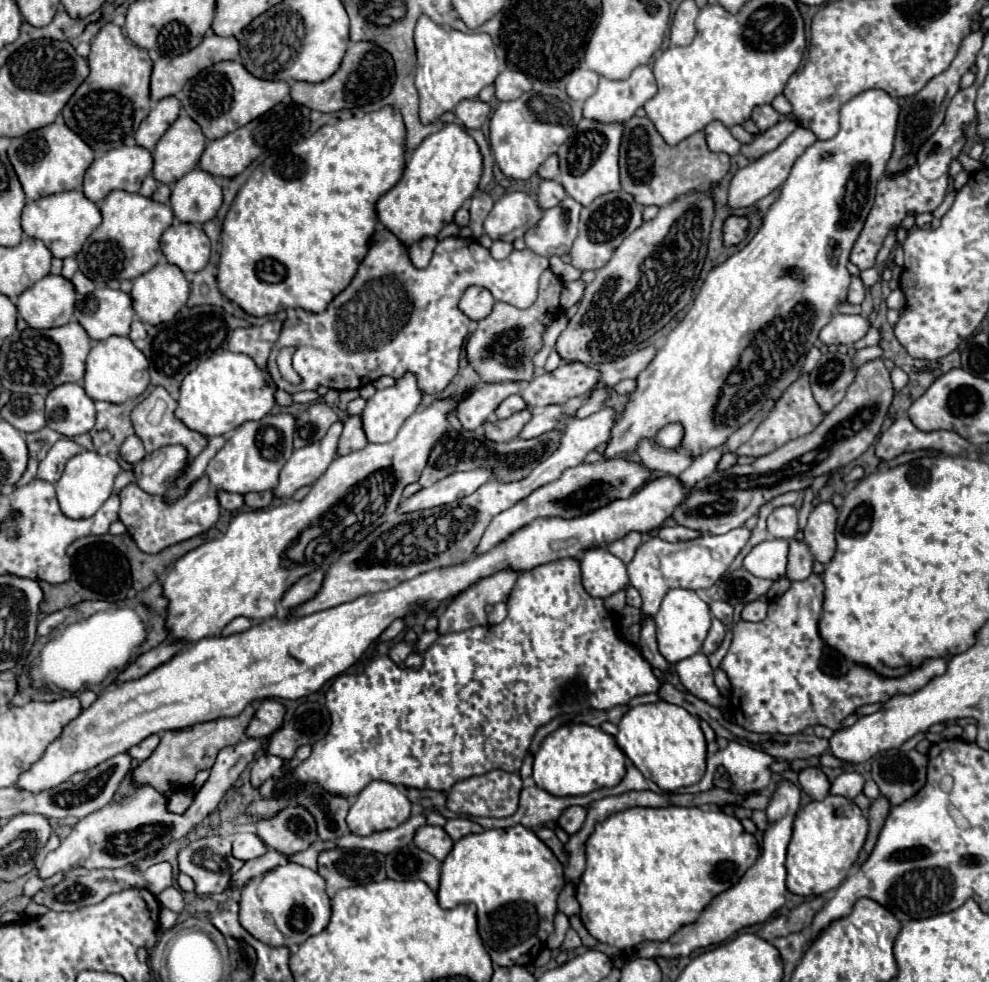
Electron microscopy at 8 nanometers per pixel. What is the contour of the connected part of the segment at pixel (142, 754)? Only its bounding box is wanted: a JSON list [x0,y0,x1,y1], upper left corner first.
[129,735,161,761]

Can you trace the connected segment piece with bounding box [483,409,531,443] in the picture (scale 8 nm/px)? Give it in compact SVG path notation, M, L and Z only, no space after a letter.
M525 409L525 411L519 411L515 415L511 415L509 419L495 419L491 417L483 429L485 429L485 437L489 441L497 441L497 443L503 443L503 441L511 441L519 435L519 431L523 429L523 425L531 419L531 413Z

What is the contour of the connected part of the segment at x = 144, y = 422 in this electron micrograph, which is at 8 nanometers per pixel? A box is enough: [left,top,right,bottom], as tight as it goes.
[131,387,207,463]

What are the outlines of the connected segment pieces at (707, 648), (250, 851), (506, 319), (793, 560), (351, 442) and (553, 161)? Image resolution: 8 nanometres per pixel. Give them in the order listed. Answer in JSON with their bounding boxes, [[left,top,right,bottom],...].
[[703,617,725,655],[233,833,267,859],[467,269,561,381],[787,541,813,581],[339,415,367,455],[537,155,559,179]]

